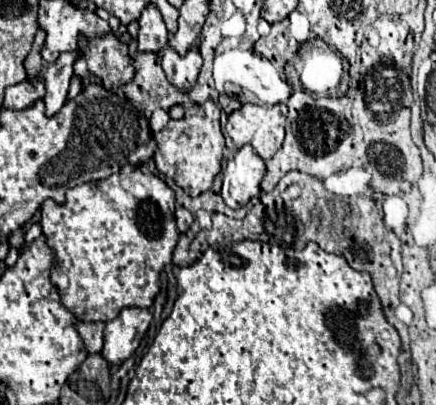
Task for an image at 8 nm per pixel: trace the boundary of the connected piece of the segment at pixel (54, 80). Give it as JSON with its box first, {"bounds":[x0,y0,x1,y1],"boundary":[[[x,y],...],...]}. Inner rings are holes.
{"bounds":[44,35,88,115],"boundary":[[[78,35],[78,49],[62,53],[54,63],[48,65],[44,73],[44,81],[46,81],[44,103],[46,103],[48,115],[54,115],[66,103],[70,79],[74,75],[74,63],[80,59],[86,45],[88,45],[88,39],[84,35]]]}

